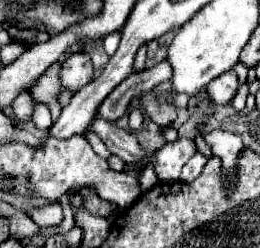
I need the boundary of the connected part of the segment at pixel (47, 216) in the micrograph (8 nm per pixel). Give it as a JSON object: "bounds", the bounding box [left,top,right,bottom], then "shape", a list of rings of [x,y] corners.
{"bounds":[26,203,64,227],"shape":[[[48,203],[36,209],[28,209],[26,215],[38,225],[38,227],[52,227],[52,225],[60,225],[64,219],[64,211],[60,203]]]}

